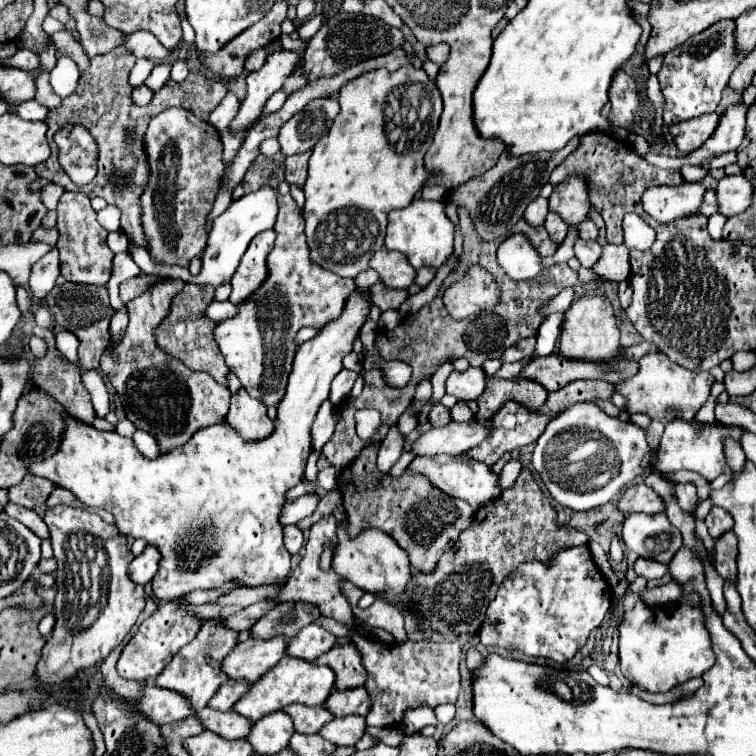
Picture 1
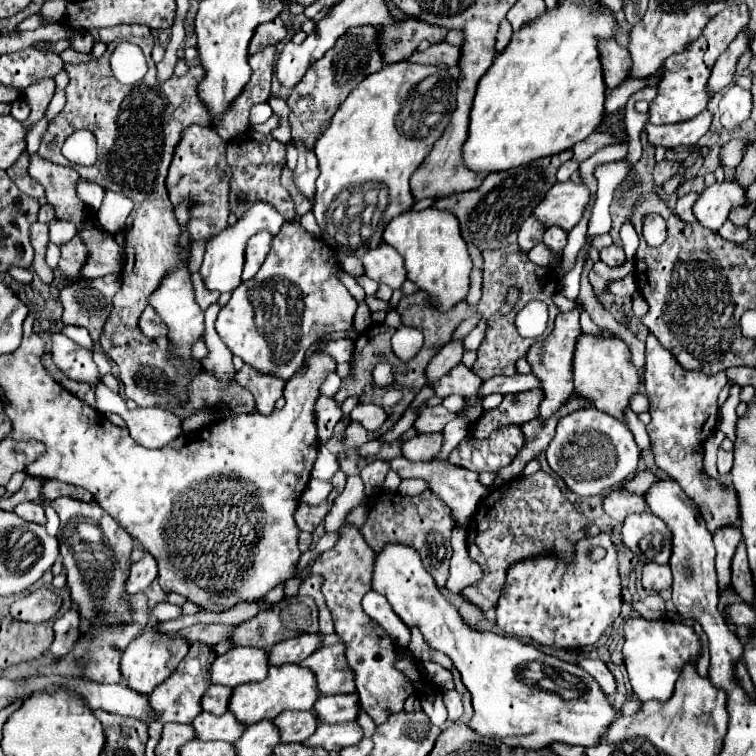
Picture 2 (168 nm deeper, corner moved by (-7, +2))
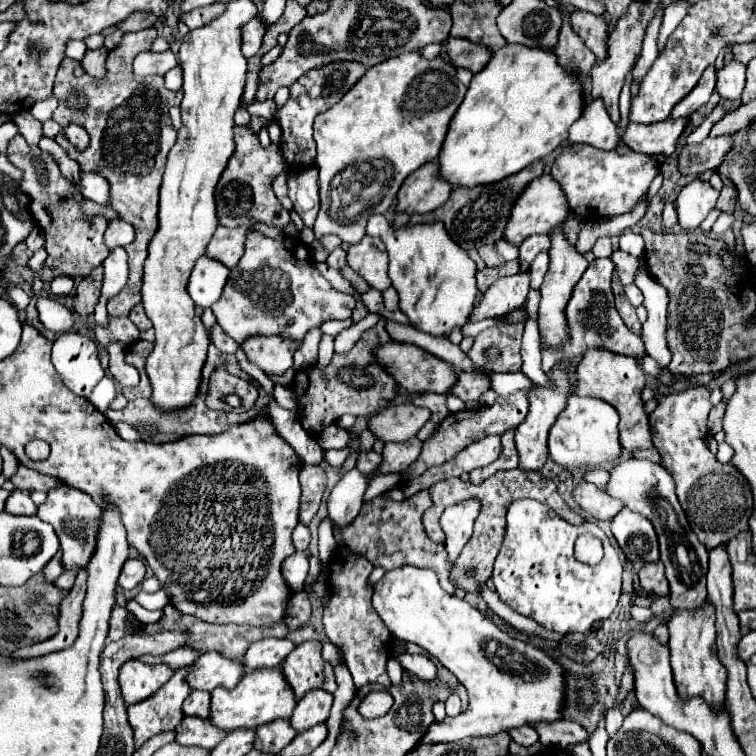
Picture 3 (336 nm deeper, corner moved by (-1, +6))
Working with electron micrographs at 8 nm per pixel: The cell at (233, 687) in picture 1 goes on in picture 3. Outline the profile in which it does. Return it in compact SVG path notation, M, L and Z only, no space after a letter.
M192 691L182 707L184 715L210 717L210 693L208 691Z

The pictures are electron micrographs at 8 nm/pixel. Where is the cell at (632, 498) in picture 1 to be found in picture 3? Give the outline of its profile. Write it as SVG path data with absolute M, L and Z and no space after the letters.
M586 481L576 487L574 499L586 513L590 513L594 519L600 521L610 521L620 509L624 509L622 501L610 497L606 491L600 491L596 485Z

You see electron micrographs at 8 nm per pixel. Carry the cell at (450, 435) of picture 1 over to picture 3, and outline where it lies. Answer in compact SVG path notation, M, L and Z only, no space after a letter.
M418 437L404 443L386 443L382 451L380 473L402 473L406 471L420 455L422 441Z

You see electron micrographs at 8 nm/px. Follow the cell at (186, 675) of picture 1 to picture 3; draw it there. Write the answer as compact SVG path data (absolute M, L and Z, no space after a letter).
M180 667L174 671L168 683L164 683L148 699L128 705L128 721L134 729L134 743L140 747L152 735L162 731L172 731L182 719L182 703L190 693L186 675L190 667Z

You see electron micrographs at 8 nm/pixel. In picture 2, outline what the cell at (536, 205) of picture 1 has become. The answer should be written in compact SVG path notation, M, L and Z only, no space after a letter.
M528 217L520 229L520 235L518 235L520 249L528 253L534 245L538 245L542 241L542 235L544 235L544 229L538 225L538 221L534 217Z

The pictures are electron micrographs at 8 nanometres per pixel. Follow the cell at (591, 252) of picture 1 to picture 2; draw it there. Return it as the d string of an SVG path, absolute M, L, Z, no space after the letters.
M610 245L610 247L602 249L602 251L600 251L600 259L602 259L604 263L612 265L612 267L626 263L626 255L624 255L622 247L618 247L618 245Z

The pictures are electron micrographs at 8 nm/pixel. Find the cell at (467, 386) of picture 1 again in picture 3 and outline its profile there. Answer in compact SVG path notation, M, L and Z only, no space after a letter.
M398 341L386 343L376 351L376 357L384 367L388 367L388 373L394 375L398 385L404 387L408 393L448 393L458 381L456 369L450 363L442 361L432 353L426 353L416 345L398 343Z

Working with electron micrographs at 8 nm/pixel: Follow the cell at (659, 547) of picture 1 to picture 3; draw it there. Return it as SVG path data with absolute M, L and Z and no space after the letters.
M622 509L610 523L612 535L628 559L656 561L658 559L658 537L652 523L636 511Z

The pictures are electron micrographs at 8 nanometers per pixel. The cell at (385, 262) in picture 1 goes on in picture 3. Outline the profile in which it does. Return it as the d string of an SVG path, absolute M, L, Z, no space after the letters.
M366 235L360 243L348 249L348 265L374 289L384 291L390 287L388 277L388 251L378 237Z

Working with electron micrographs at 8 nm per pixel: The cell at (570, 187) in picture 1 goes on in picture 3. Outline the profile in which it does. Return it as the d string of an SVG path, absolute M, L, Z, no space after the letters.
M542 175L538 179L534 179L534 183L530 183L530 187L526 187L522 199L518 199L518 203L514 205L510 223L506 225L506 237L510 243L520 245L528 235L534 233L552 233L560 223L566 221L570 213L570 205L568 199L560 187L560 183L552 177L552 175Z

